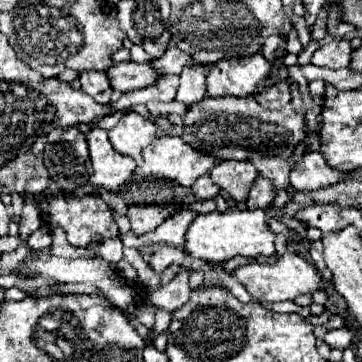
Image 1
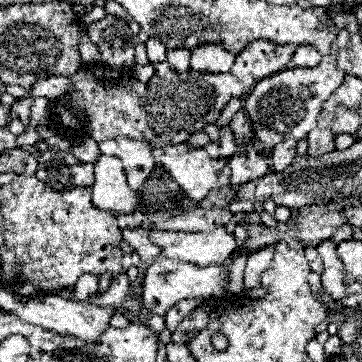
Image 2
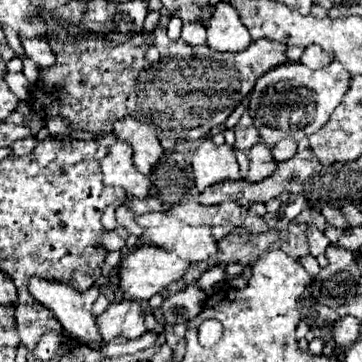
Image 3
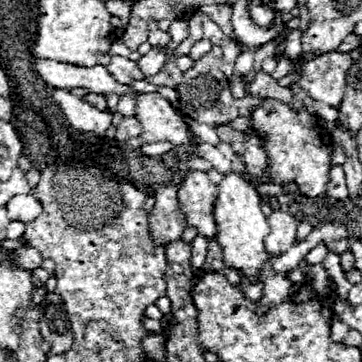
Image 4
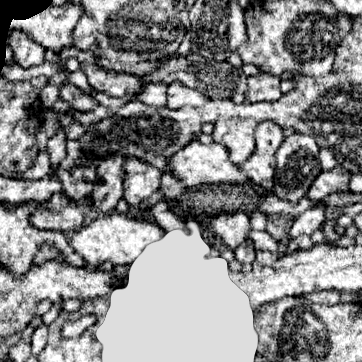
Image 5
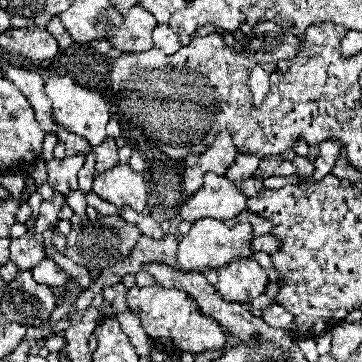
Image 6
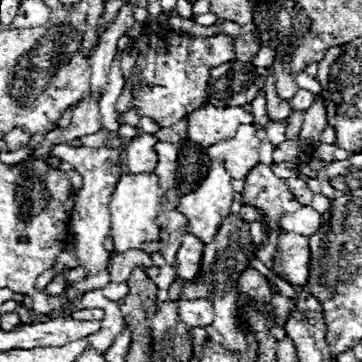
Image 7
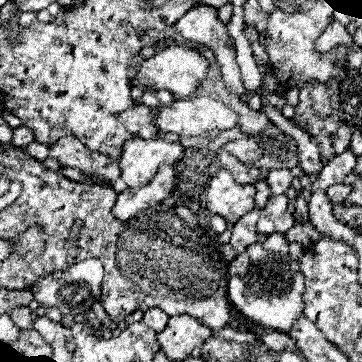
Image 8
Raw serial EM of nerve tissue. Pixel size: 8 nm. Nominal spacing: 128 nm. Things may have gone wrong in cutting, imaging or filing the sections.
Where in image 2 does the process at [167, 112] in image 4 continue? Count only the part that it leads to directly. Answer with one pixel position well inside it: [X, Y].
[196, 173]

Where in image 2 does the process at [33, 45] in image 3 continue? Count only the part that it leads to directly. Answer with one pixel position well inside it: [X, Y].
[53, 87]

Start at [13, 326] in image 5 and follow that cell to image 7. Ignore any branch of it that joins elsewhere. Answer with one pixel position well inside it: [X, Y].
[99, 169]

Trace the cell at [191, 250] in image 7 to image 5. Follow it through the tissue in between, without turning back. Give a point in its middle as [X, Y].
[141, 179]

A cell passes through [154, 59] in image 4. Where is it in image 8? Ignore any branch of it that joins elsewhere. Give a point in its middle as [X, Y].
[336, 171]

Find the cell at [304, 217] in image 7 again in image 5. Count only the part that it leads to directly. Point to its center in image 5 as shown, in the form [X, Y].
[177, 96]

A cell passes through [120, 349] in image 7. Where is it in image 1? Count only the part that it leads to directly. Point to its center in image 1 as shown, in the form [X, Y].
[328, 218]

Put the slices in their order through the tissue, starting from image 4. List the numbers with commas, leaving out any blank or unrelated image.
4, 6, 8, 3, 2, 7, 1, 5

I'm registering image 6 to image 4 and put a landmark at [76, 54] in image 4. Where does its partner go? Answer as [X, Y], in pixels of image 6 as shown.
[29, 126]

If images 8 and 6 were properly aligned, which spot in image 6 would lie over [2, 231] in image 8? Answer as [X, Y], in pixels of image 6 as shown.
[335, 80]

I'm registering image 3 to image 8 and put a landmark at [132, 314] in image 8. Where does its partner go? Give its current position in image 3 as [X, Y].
[170, 28]

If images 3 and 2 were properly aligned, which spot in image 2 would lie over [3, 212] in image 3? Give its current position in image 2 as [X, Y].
[8, 246]

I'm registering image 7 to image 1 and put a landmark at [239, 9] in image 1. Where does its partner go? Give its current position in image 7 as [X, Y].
[353, 273]

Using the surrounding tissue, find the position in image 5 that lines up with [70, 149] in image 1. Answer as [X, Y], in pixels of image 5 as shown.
[290, 153]

